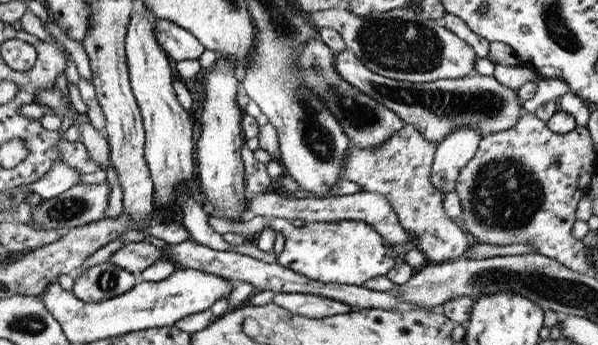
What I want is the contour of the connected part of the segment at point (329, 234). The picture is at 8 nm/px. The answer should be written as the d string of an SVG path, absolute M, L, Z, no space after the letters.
M210 216L207 224L214 233L237 233L246 235L260 233L269 225L273 235L279 233L284 240L276 261L279 265L295 273L304 275L322 283L362 286L370 277L386 276L394 265L404 264L404 255L417 245L413 233L408 232L406 239L399 244L383 243L378 232L365 221L336 220L335 222L305 222L302 227L294 227L291 220L277 217L253 217L248 221L229 220Z

